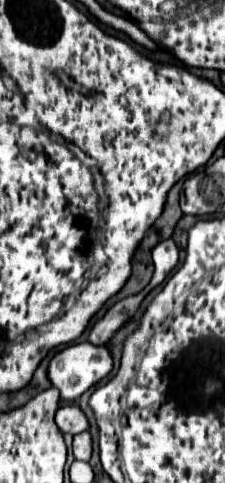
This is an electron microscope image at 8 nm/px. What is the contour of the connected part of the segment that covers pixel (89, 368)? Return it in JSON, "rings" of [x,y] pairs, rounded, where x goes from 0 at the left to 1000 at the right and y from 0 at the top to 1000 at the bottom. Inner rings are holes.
{"rings":[[[369,706],[369,710],[307,714],[280,727],[262,727],[262,731],[236,735],[236,743],[218,752],[218,785],[227,785],[236,801],[253,801],[271,810],[271,826],[333,830],[396,801],[413,801],[431,789],[449,789],[458,781],[476,781],[493,772],[493,764],[502,764],[493,727],[467,714],[413,714],[396,706]]]}

